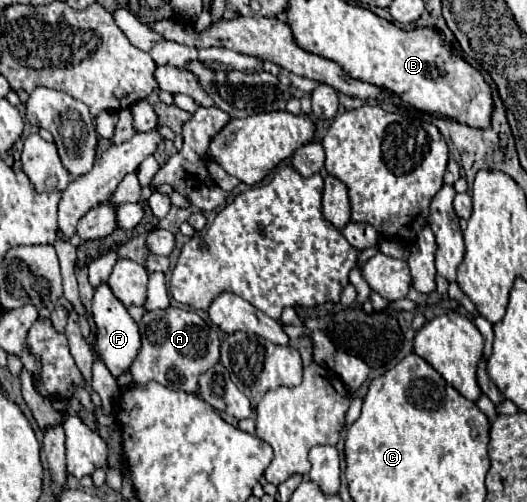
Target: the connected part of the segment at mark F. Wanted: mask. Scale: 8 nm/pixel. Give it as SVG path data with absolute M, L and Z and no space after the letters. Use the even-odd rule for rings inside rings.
M101 283L95 289L91 313L93 313L95 323L97 323L97 351L99 351L101 359L103 359L103 363L107 365L107 369L111 371L111 375L119 377L125 369L129 369L135 355L139 353L139 343L141 343L139 327L131 319L131 315L127 313L125 305L113 295L113 291L109 289L107 283Z

